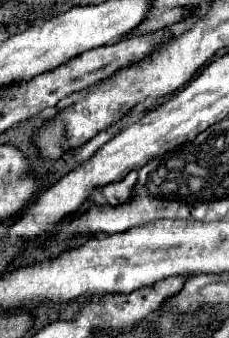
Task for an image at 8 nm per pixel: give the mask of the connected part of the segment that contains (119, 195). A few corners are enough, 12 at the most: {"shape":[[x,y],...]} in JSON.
{"shape":[[137,171],[125,179],[107,183],[97,191],[111,205],[119,205],[131,197]]}

